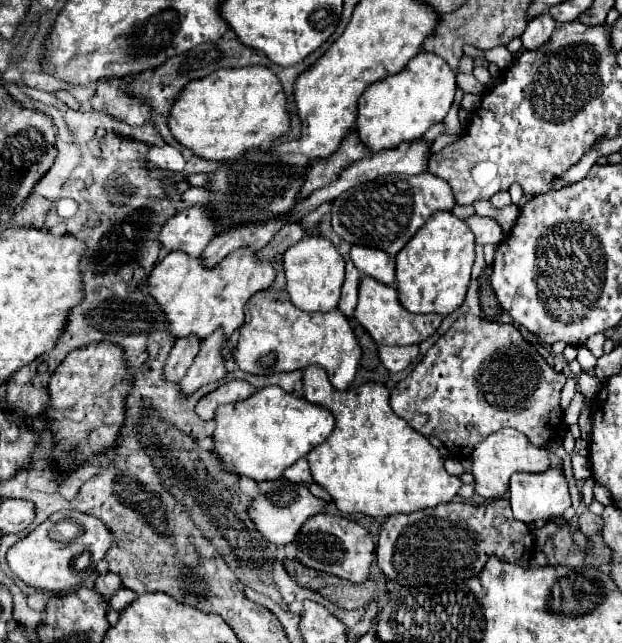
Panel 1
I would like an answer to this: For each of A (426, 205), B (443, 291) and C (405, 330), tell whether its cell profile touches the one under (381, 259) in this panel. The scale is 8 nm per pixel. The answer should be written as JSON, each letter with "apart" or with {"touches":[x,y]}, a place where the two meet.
{"A":{"touches":[373,248]},"B":{"touches":[394,270]},"C":{"touches":[378,280]}}

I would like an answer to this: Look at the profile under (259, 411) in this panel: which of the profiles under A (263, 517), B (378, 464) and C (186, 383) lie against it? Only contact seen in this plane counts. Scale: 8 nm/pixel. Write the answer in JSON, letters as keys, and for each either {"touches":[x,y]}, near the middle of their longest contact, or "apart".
{"A":{"touches":[270,480]},"B":{"touches":[329,413]},"C":"apart"}

